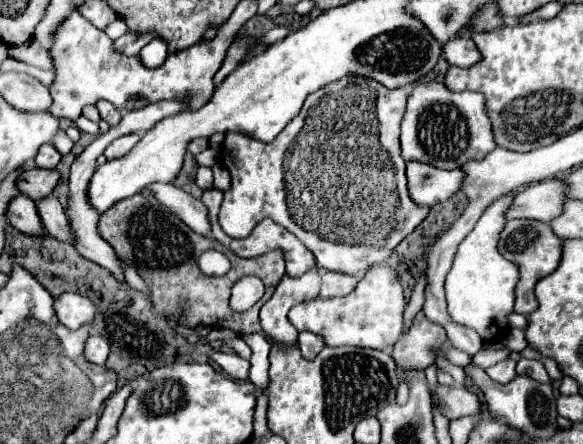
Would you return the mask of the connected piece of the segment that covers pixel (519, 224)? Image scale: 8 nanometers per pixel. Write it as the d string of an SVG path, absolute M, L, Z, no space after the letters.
M512 219L506 223L506 229L502 231L500 243L498 243L498 251L512 263L516 263L520 267L520 281L516 285L516 303L514 303L514 311L522 313L522 315L530 315L532 311L538 309L538 301L534 297L534 285L550 275L560 259L562 259L562 239L554 237L552 227L548 223L542 221L528 221L528 219Z

